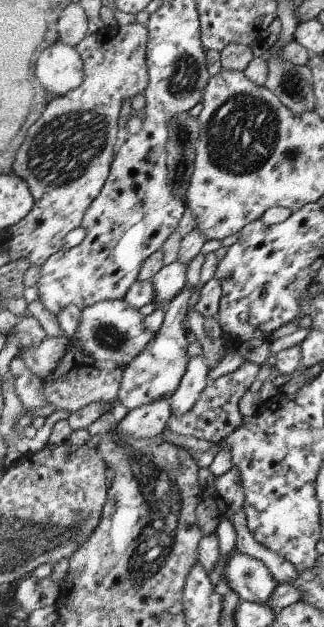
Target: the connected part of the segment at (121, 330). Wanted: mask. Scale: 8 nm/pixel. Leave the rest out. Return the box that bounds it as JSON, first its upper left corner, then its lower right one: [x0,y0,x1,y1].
[71,299,156,370]

